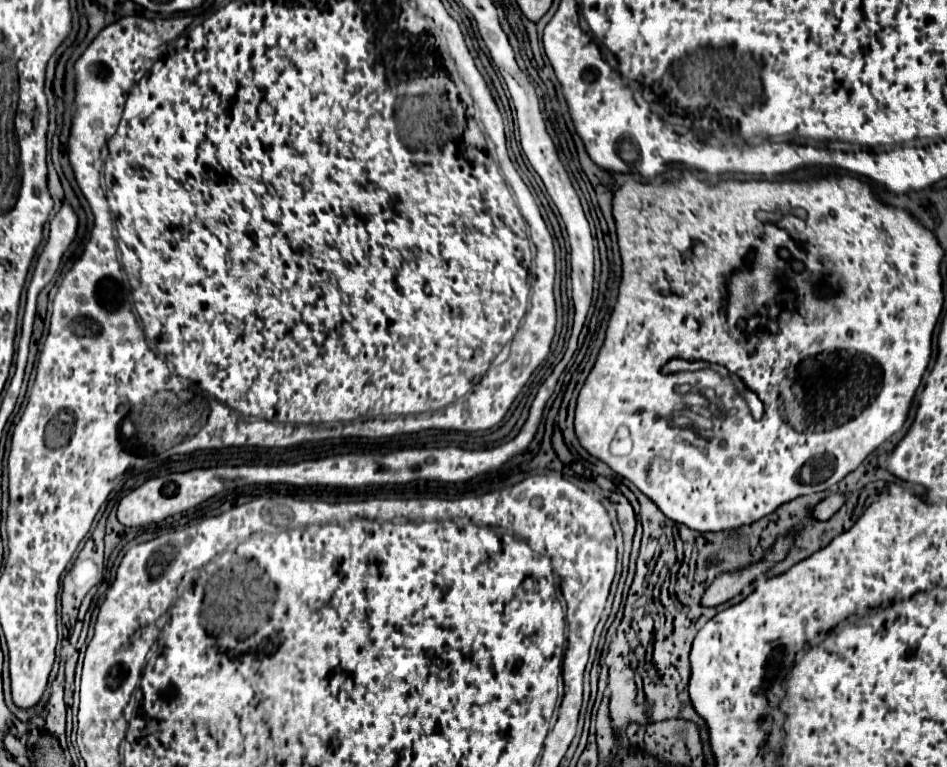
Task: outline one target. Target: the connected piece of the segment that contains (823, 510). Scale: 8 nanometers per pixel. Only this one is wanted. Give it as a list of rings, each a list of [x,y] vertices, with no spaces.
[[[832,494],[832,496],[828,496],[824,502],[820,502],[820,504],[814,508],[814,518],[818,518],[818,520],[828,520],[828,518],[842,506],[842,500],[844,500],[842,494]]]

